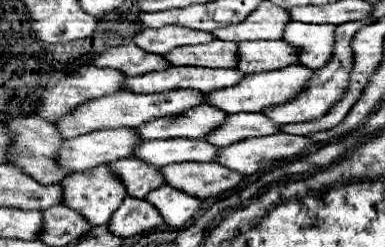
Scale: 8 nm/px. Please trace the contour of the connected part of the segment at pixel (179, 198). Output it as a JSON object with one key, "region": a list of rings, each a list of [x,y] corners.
{"region":[[[160,185],[152,193],[148,193],[144,197],[144,201],[154,205],[158,209],[158,213],[162,215],[164,223],[170,227],[176,227],[176,229],[184,227],[186,221],[190,221],[190,217],[194,217],[194,213],[200,209],[200,199],[188,197],[188,195],[172,189],[170,185]]]}

